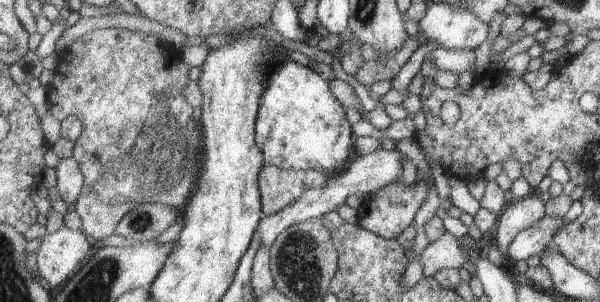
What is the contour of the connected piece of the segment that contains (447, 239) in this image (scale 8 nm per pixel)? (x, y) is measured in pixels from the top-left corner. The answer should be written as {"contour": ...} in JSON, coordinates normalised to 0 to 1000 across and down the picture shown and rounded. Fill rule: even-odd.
{"contour":[[[740,768],[725,801],[715,805],[702,841],[702,864],[707,884],[707,911],[720,914],[733,891],[757,884],[770,891],[780,864],[775,825],[762,808],[760,785],[753,772]]]}

